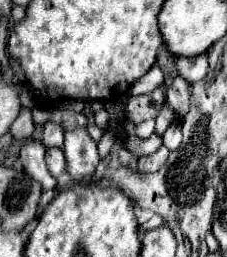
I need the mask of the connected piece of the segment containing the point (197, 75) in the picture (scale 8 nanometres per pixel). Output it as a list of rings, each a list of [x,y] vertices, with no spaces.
[[[198,55],[198,57],[178,57],[176,61],[178,73],[188,81],[188,83],[196,83],[202,81],[208,73],[208,57],[206,55]]]

